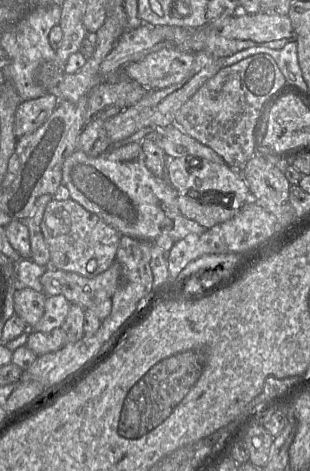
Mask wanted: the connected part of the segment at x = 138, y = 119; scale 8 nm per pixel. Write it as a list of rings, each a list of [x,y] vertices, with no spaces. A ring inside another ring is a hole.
[[[205,51],[195,53],[193,66],[182,81],[164,89],[149,91],[134,105],[105,120],[104,126],[110,142],[121,141],[145,127],[165,128],[175,124],[176,113],[182,105],[221,70],[221,60],[218,59]]]

